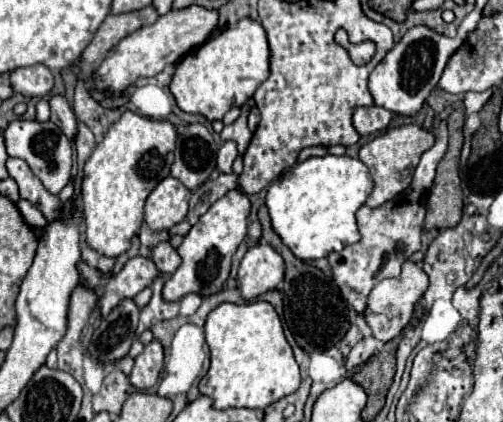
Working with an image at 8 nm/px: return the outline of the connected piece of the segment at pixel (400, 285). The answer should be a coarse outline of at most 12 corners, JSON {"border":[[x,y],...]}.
{"border":[[412,261],[380,281],[364,311],[372,335],[398,337],[428,289]]}

